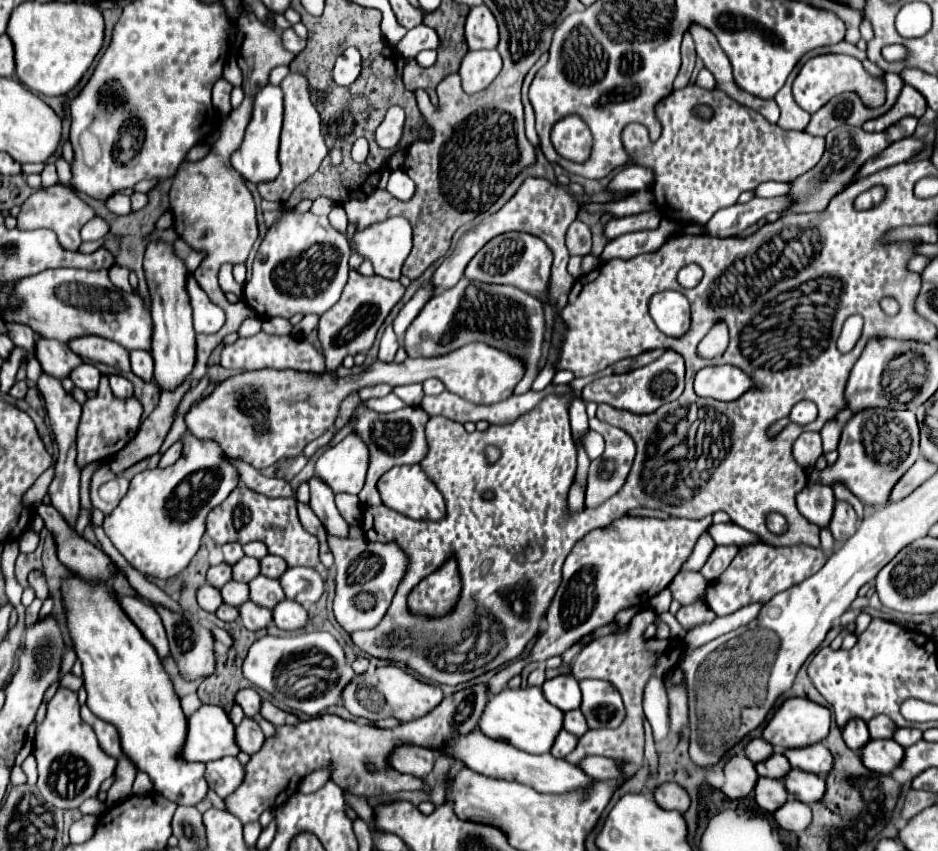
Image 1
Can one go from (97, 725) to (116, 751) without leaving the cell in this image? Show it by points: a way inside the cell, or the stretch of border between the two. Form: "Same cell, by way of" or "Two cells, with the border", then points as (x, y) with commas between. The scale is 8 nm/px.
Same cell, by way of (106, 740)

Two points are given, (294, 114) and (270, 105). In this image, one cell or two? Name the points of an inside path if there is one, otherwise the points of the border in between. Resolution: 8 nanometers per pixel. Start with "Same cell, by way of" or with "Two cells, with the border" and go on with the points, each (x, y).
Two cells, with the border (258, 186), (274, 181), (280, 173), (278, 150), (284, 119), (284, 93), (280, 86)

